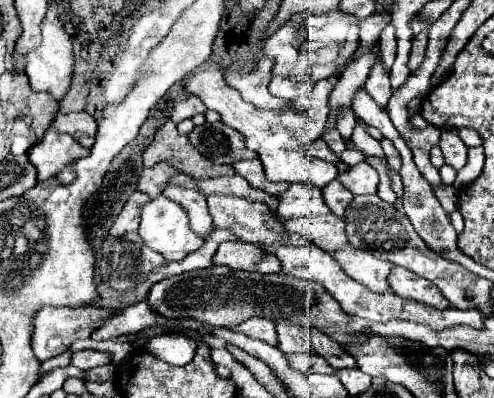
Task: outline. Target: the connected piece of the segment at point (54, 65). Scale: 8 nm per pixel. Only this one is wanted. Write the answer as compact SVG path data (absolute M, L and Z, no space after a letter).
M44 20L40 50L32 50L26 54L26 76L30 80L30 86L34 88L34 92L48 92L52 94L52 98L60 100L70 88L72 70L74 70L74 52L72 52L70 36L62 26Z

